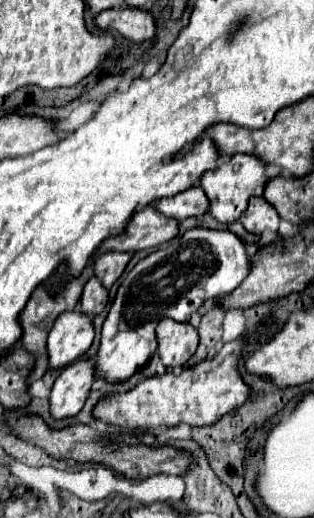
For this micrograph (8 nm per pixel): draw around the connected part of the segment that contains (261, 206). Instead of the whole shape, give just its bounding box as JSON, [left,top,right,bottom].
[240,198,280,234]

